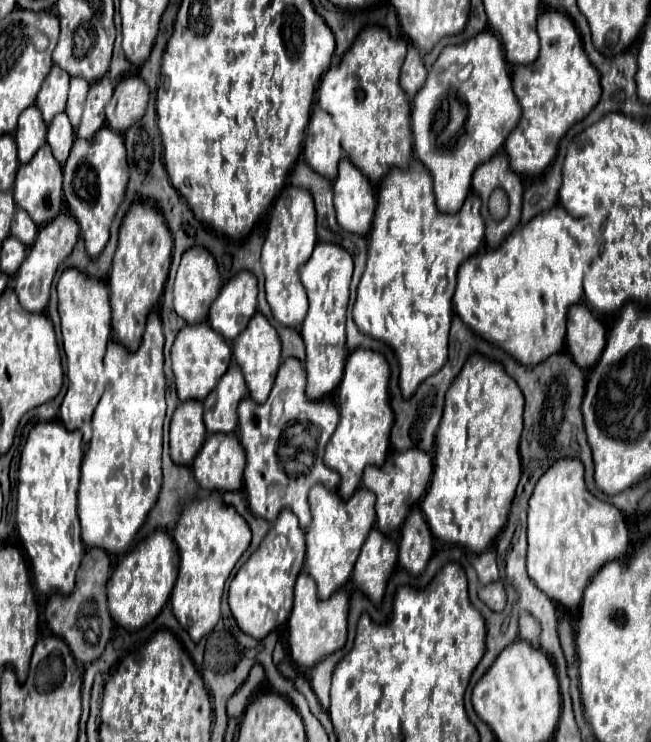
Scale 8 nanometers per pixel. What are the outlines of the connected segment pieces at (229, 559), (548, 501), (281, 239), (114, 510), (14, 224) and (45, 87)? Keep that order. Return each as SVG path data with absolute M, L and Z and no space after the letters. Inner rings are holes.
M213 491L209 497L195 499L181 511L173 531L173 539L181 553L179 577L171 593L173 613L177 621L189 631L191 639L199 641L219 621L225 581L239 557L249 547L251 529L247 521L231 505L225 505L217 491Z
M577 457L555 461L543 477L537 481L535 491L529 499L529 525L527 525L527 571L535 585L545 591L555 603L563 607L581 605L581 595L591 575L607 561L625 559L629 547L629 533L623 513L613 505L599 501L591 495L583 481L583 463Z
M287 185L273 203L269 231L267 231L263 253L261 253L261 267L265 275L267 301L269 301L275 321L287 327L295 327L295 329L301 327L307 307L309 307L307 291L299 279L299 267L305 265L313 253L313 247L317 243L315 227L317 227L315 225L315 201L311 199L311 193L299 187Z
M157 311L149 313L145 333L135 351L129 351L119 341L107 343L105 371L109 379L93 413L93 437L81 463L77 509L81 519L81 537L87 545L123 553L145 523L161 489L165 419L163 347L165 335Z
M17 207L15 213L13 213L13 219L11 219L11 235L19 237L25 245L31 245L35 241L37 225L31 219L31 215L27 211L23 211L21 207Z
M53 65L49 75L45 77L35 105L43 113L45 123L49 123L55 113L65 111L65 101L67 101L67 89L69 89L69 73L61 71L59 65Z

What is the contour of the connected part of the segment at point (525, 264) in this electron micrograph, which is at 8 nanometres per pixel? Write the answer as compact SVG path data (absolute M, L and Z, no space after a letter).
M561 205L535 215L529 223L515 227L497 249L475 253L463 261L457 273L457 289L453 297L455 313L471 331L507 349L519 359L519 363L527 363L527 367L531 367L531 363L543 361L551 355L551 351L559 351L559 347L563 347L567 307L581 301L583 273L591 263L589 243L591 237L587 235L585 219L571 215Z

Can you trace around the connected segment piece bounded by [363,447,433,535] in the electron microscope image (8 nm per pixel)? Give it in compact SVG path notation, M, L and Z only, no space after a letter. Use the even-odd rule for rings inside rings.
M413 447L407 451L395 451L387 455L385 463L381 467L369 465L363 473L363 485L377 495L377 527L385 531L387 535L399 529L407 517L407 511L423 497L423 491L427 489L427 483L431 479L433 471L433 459L427 451Z

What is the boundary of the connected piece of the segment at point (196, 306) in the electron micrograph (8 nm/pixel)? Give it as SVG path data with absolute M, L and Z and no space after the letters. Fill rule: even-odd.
M199 245L187 249L181 257L181 265L177 269L175 289L173 289L173 303L175 303L177 315L183 317L187 323L205 321L209 315L209 307L217 297L219 289L221 289L221 275L219 275L215 257L205 247L199 247Z

